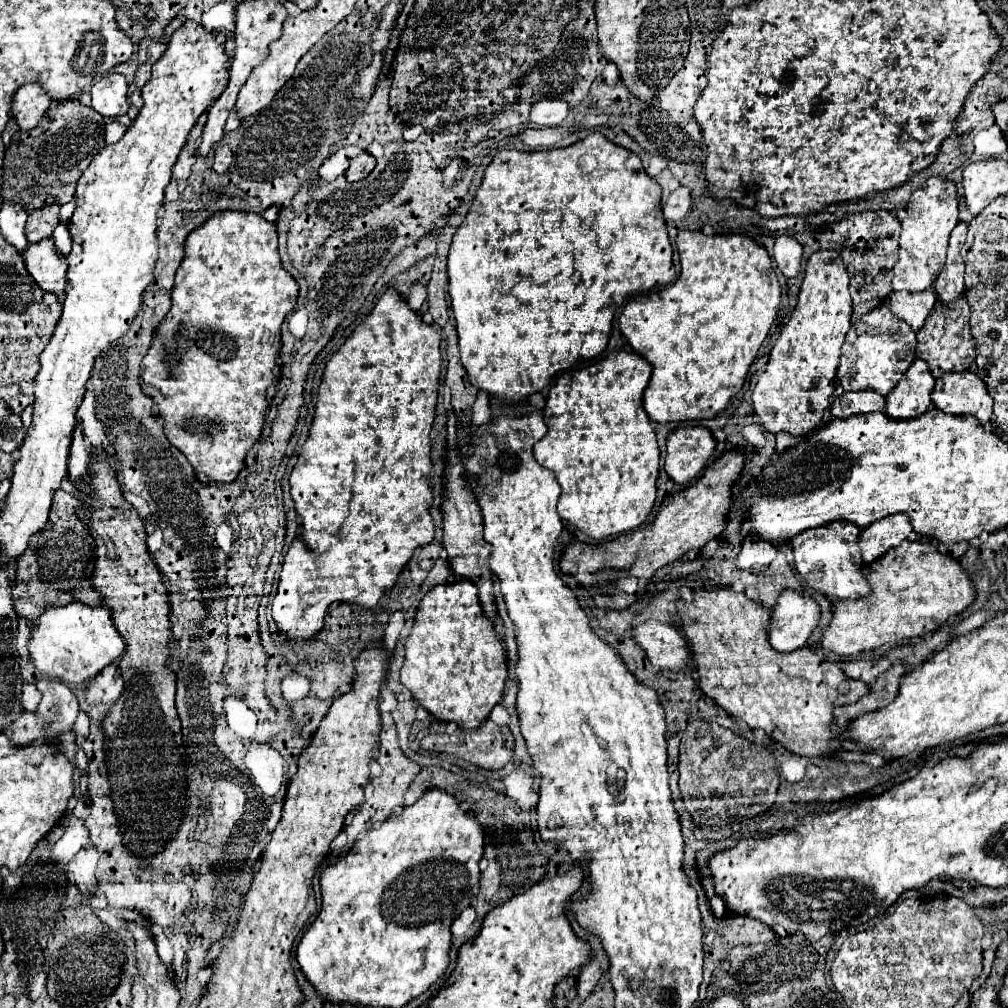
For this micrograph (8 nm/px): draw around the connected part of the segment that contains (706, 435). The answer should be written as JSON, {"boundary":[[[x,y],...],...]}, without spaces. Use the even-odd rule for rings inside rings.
{"boundary":[[[702,426],[672,430],[666,438],[666,474],[676,484],[688,484],[702,472],[714,452],[714,446],[716,442],[712,432]]]}

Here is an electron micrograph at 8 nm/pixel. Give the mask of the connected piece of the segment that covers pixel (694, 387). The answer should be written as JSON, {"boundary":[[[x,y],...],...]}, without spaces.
{"boundary":[[[680,230],[676,244],[682,264],[680,278],[658,292],[628,300],[620,316],[622,334],[634,352],[652,364],[652,378],[644,392],[644,410],[658,424],[714,418],[728,406],[730,398],[742,388],[746,372],[776,320],[782,296],[766,248],[744,234],[706,236],[694,230]]]}

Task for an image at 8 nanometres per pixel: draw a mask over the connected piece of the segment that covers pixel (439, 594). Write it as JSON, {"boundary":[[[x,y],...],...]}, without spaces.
{"boundary":[[[470,580],[434,586],[424,596],[404,646],[406,660],[400,668],[400,682],[438,720],[456,722],[460,728],[478,728],[502,700],[508,658],[492,622],[482,612],[478,588]]]}

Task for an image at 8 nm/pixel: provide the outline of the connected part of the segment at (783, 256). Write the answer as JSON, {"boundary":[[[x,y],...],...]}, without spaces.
{"boundary":[[[778,236],[774,244],[774,260],[786,278],[796,278],[802,262],[802,246],[790,236]]]}

